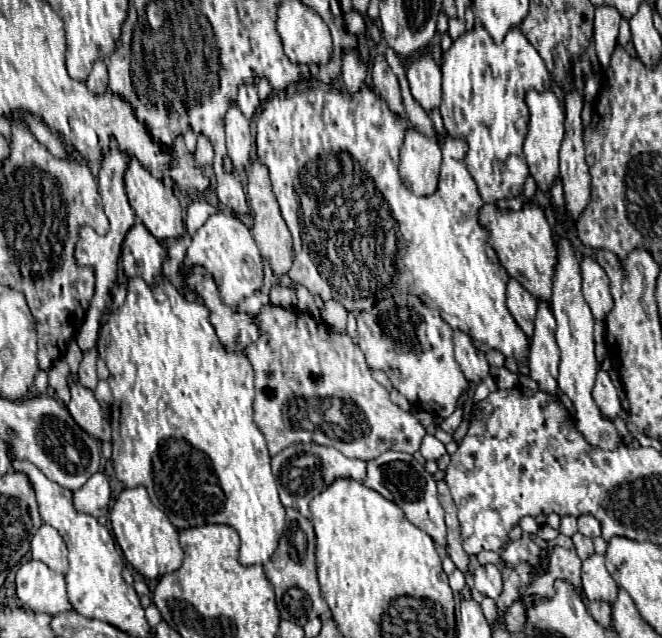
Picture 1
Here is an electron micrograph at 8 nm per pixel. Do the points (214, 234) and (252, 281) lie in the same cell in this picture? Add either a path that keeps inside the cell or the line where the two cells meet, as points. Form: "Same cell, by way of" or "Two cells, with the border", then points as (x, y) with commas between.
Same cell, by way of (220, 250), (232, 281)

